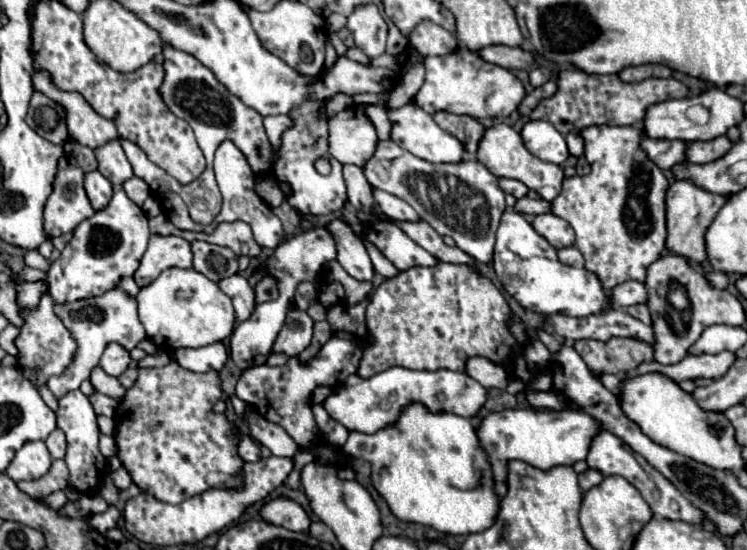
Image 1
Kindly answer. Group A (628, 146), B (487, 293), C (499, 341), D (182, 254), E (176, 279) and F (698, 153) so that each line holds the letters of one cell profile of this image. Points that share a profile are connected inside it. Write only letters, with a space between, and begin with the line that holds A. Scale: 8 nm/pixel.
A
B C
D
E
F

